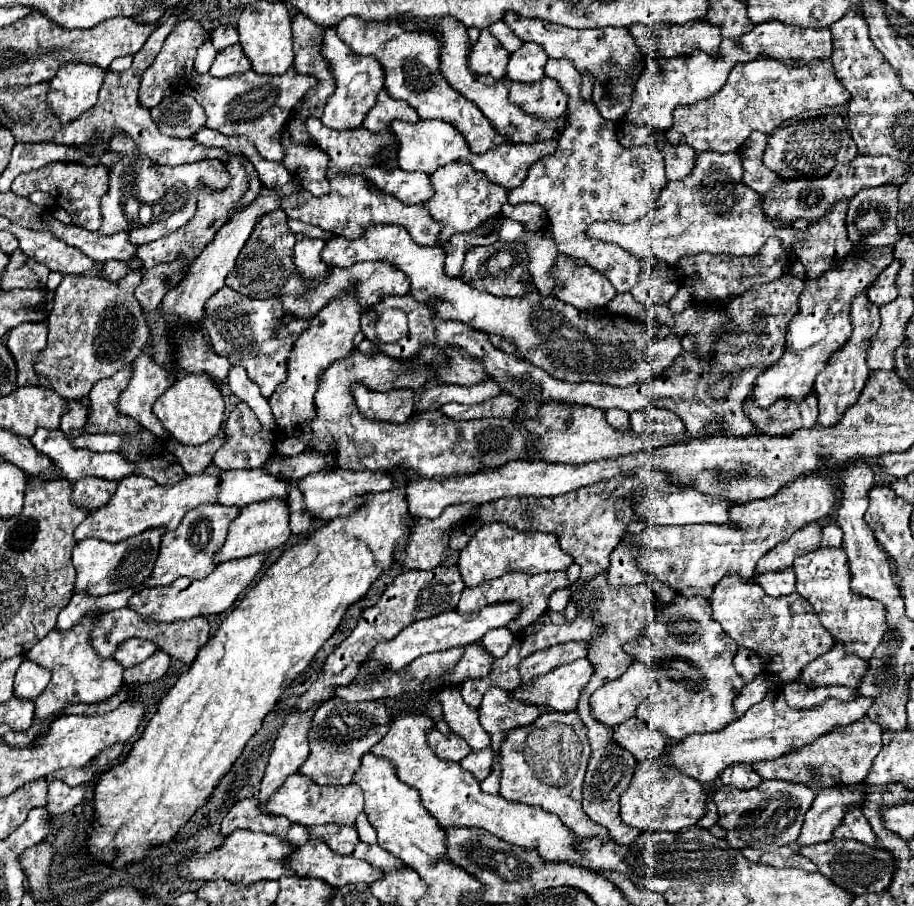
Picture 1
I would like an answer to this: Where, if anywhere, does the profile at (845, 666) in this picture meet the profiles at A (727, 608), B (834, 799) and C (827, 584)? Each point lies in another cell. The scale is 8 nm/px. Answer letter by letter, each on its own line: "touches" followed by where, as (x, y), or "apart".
A: touches (812, 661)
B: apart
C: touches (846, 652)

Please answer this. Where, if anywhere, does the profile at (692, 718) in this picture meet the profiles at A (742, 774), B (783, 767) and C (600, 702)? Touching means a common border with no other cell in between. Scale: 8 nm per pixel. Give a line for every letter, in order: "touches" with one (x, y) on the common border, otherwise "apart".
A: apart
B: apart
C: touches (653, 680)

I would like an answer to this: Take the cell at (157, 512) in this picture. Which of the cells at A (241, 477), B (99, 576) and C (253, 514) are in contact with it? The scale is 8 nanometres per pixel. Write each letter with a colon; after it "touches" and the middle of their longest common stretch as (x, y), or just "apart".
A: touches (218, 484)
B: touches (123, 539)
C: apart

